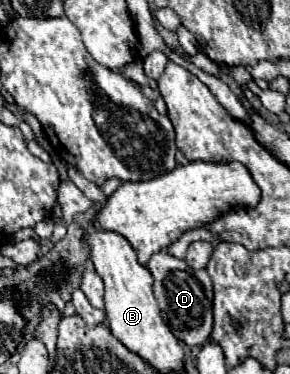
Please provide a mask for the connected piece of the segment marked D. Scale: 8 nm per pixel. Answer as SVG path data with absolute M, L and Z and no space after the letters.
M168 251L154 253L146 267L154 277L154 295L174 337L188 347L204 345L212 333L212 281L208 273L194 271L184 259L172 257Z

